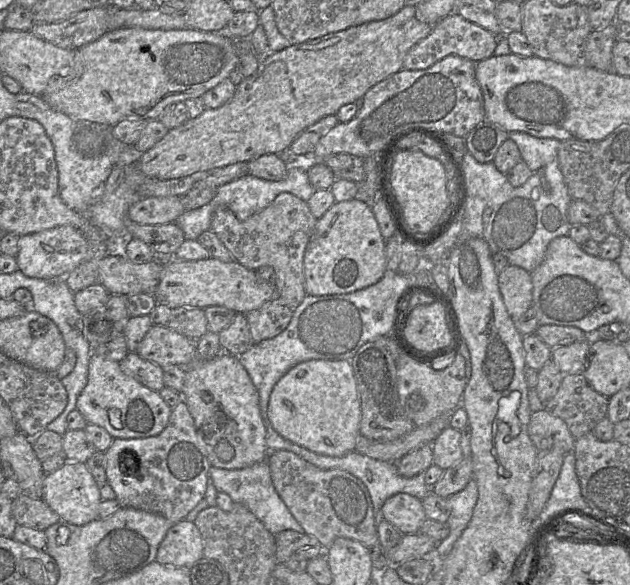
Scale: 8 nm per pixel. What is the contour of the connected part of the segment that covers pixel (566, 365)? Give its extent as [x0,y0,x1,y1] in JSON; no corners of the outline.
[551,338,590,375]

